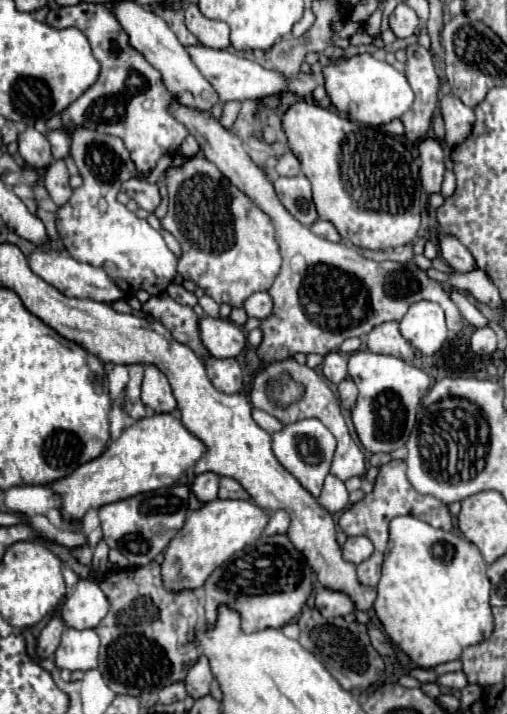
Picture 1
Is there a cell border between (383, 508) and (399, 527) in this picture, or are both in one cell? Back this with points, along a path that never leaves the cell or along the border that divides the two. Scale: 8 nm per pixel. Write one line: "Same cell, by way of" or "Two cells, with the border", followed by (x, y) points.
Two cells, with the border (385, 551), (388, 547), (389, 525), (394, 518), (401, 515), (410, 515), (427, 524)

